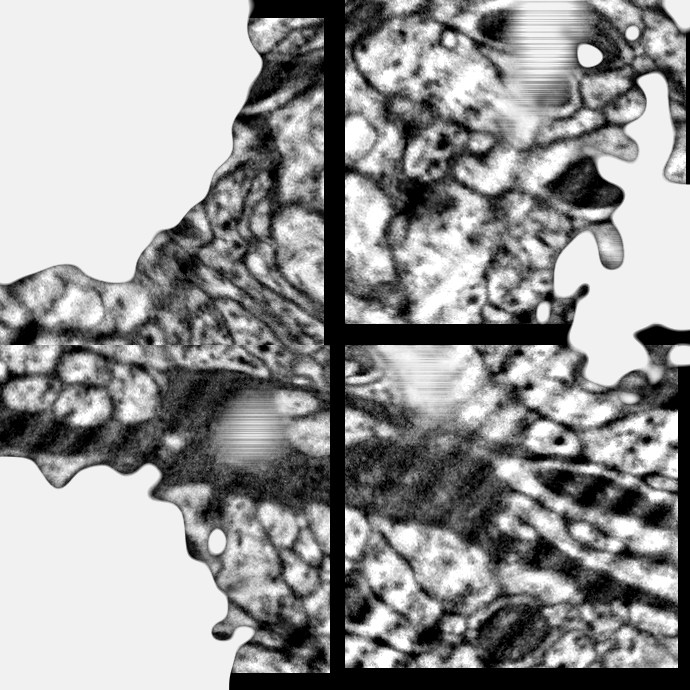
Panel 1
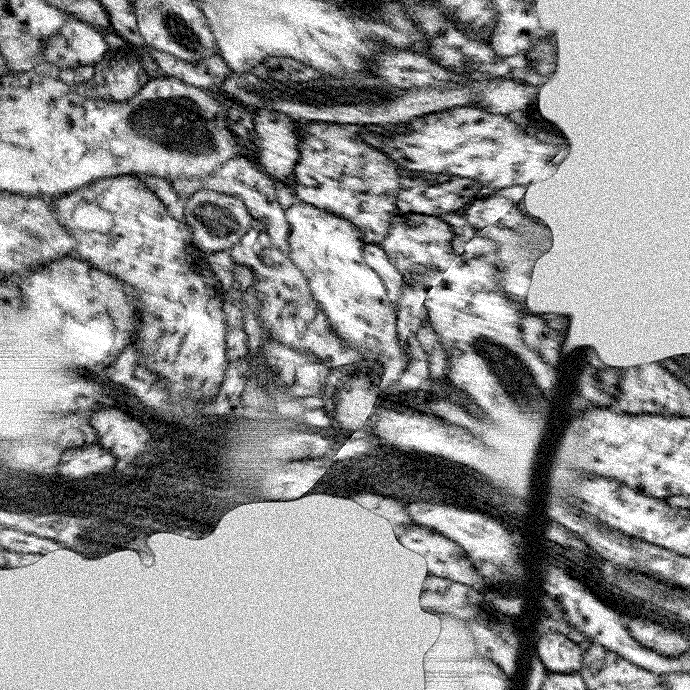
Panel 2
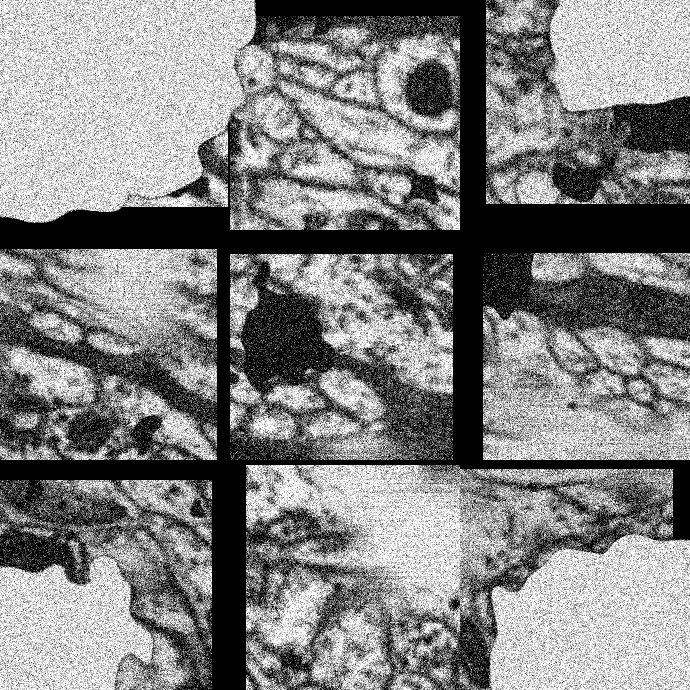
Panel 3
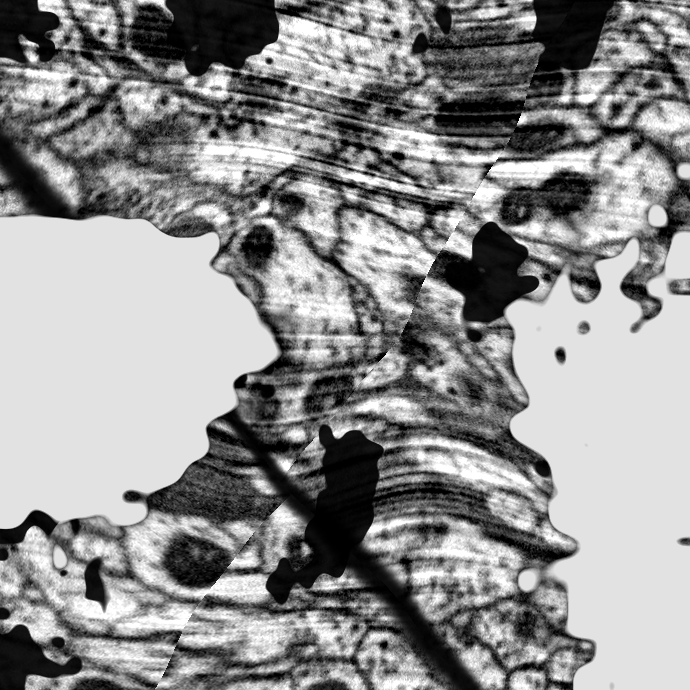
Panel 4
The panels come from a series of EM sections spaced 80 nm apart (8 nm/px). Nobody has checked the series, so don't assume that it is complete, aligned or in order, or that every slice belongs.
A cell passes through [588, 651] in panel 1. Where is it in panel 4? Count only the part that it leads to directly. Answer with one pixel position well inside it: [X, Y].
[570, 667]

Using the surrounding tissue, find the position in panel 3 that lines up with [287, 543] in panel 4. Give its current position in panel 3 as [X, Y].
[512, 364]

